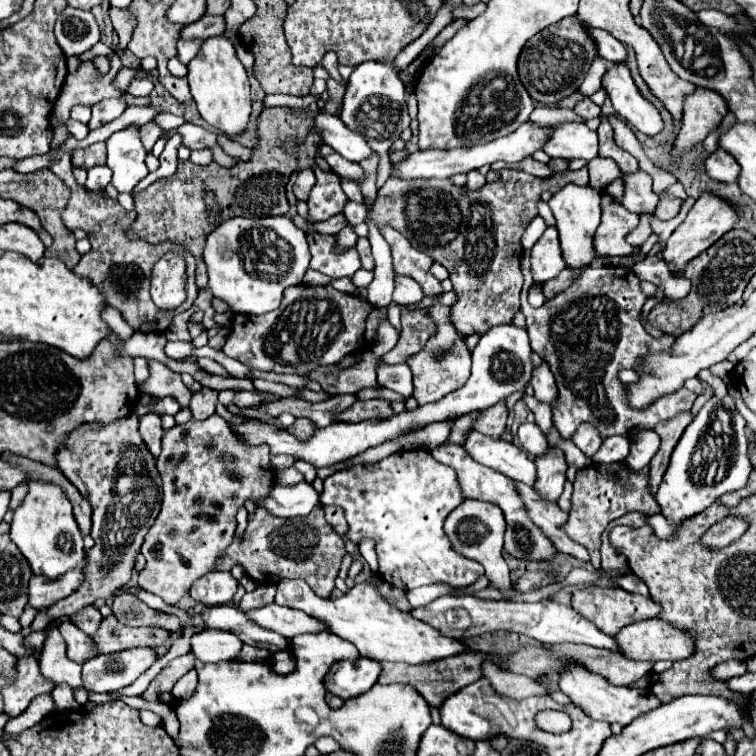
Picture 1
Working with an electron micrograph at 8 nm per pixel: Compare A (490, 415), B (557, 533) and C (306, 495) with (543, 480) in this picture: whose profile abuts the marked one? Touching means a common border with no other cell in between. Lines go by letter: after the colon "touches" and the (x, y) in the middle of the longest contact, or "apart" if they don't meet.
A: apart
B: touches (541, 497)
C: apart

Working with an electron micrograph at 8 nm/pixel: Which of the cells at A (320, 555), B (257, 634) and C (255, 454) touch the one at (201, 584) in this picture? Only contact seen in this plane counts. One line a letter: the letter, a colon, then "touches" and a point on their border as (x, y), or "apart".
A: touches (222, 570)
B: touches (217, 604)
C: touches (198, 578)

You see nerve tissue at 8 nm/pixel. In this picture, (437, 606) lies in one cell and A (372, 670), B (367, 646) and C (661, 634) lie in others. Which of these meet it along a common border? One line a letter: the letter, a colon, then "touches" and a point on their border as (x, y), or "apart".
A: apart
B: touches (433, 627)
C: touches (616, 643)

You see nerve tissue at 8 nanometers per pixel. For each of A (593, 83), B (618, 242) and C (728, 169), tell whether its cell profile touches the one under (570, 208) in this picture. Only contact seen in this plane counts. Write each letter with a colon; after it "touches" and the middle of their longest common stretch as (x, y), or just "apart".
A: apart
B: touches (597, 225)
C: apart

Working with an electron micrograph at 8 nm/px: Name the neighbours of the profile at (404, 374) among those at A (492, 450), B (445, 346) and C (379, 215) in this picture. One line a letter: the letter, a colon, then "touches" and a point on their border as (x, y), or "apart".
A: apart
B: touches (412, 378)
C: touches (385, 365)

